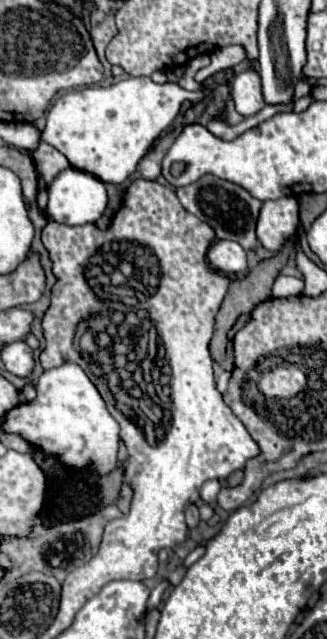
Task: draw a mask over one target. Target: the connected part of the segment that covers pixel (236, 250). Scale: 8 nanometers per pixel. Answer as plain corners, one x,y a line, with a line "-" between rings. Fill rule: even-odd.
231,240
213,242
213,246
209,248
209,262
215,270
225,274
247,272
247,252
241,244

